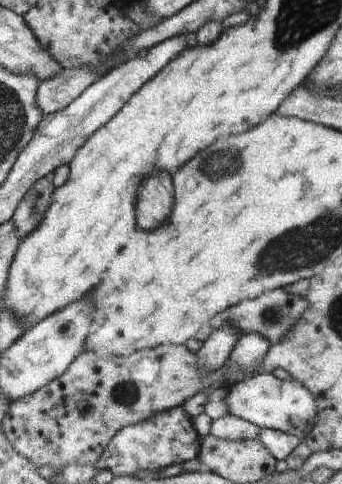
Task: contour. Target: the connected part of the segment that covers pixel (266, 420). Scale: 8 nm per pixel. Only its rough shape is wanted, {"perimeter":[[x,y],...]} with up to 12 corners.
{"perimeter":[[258,372],[228,390],[230,415],[304,442],[317,415],[297,380]]}

